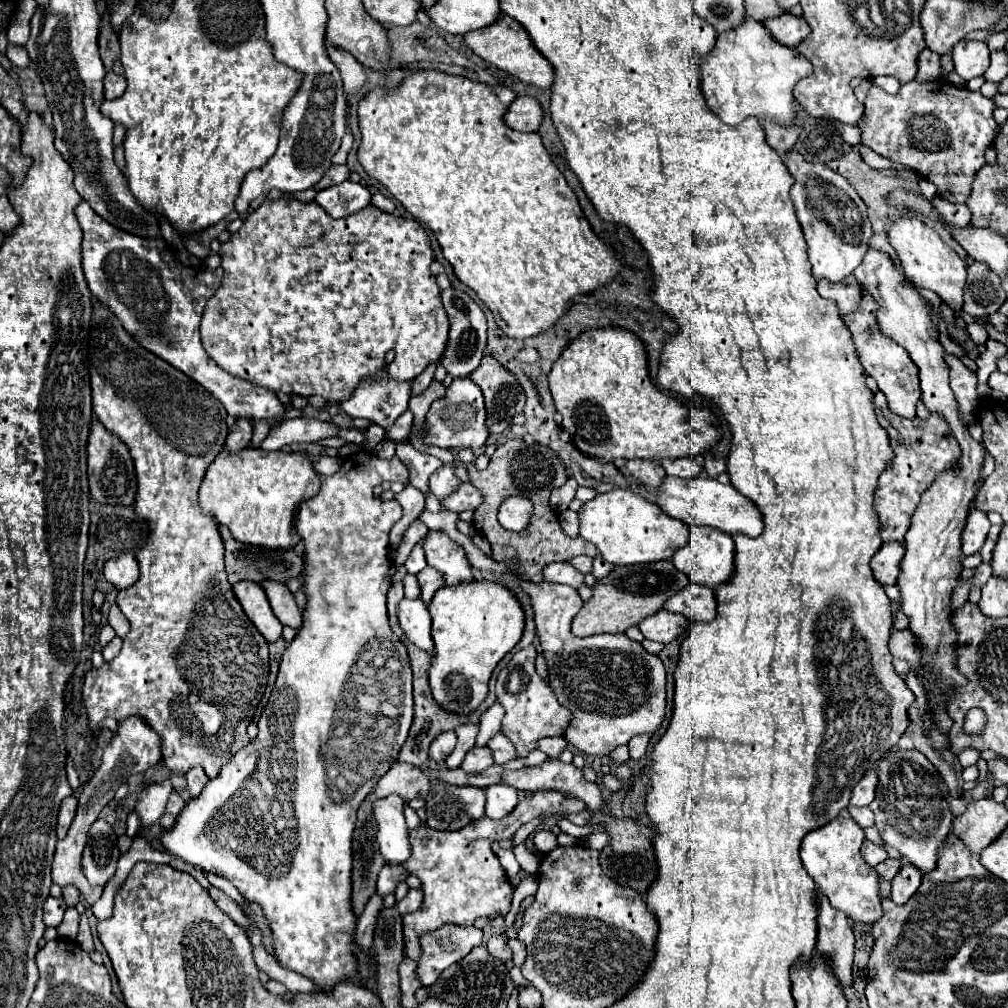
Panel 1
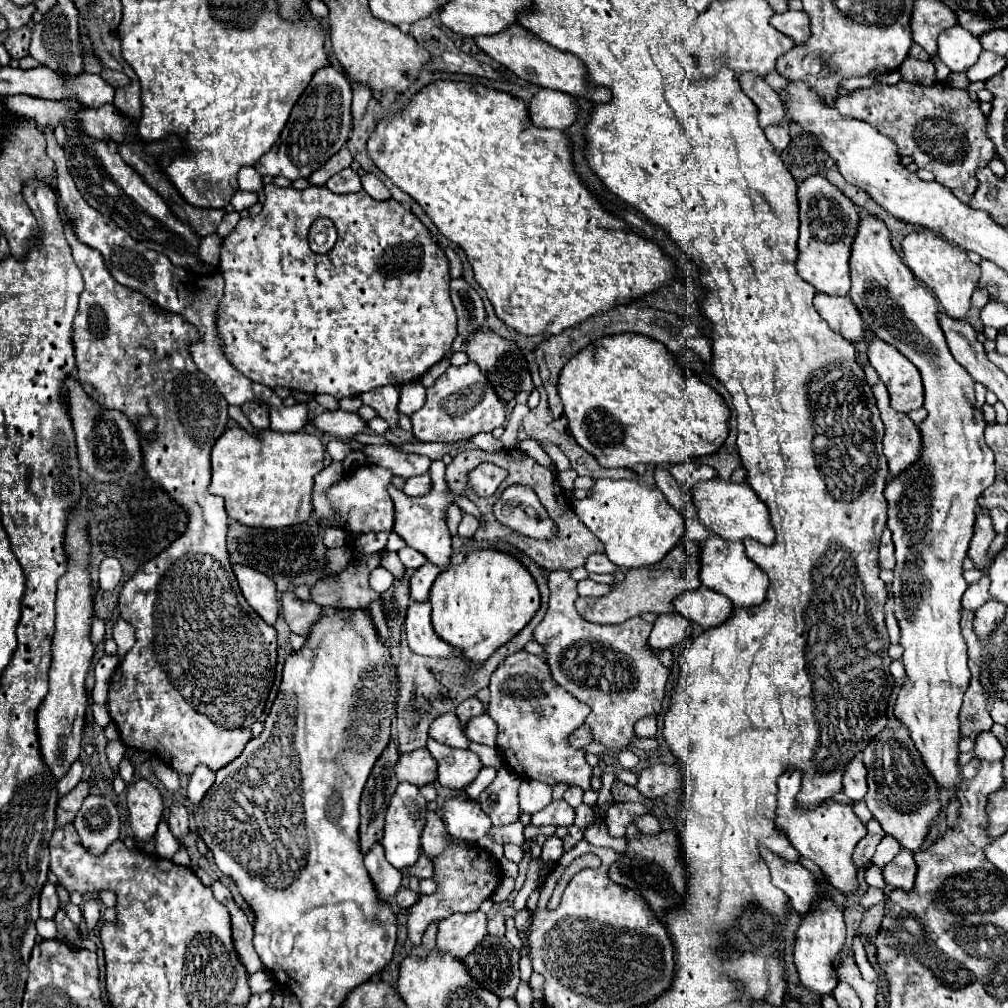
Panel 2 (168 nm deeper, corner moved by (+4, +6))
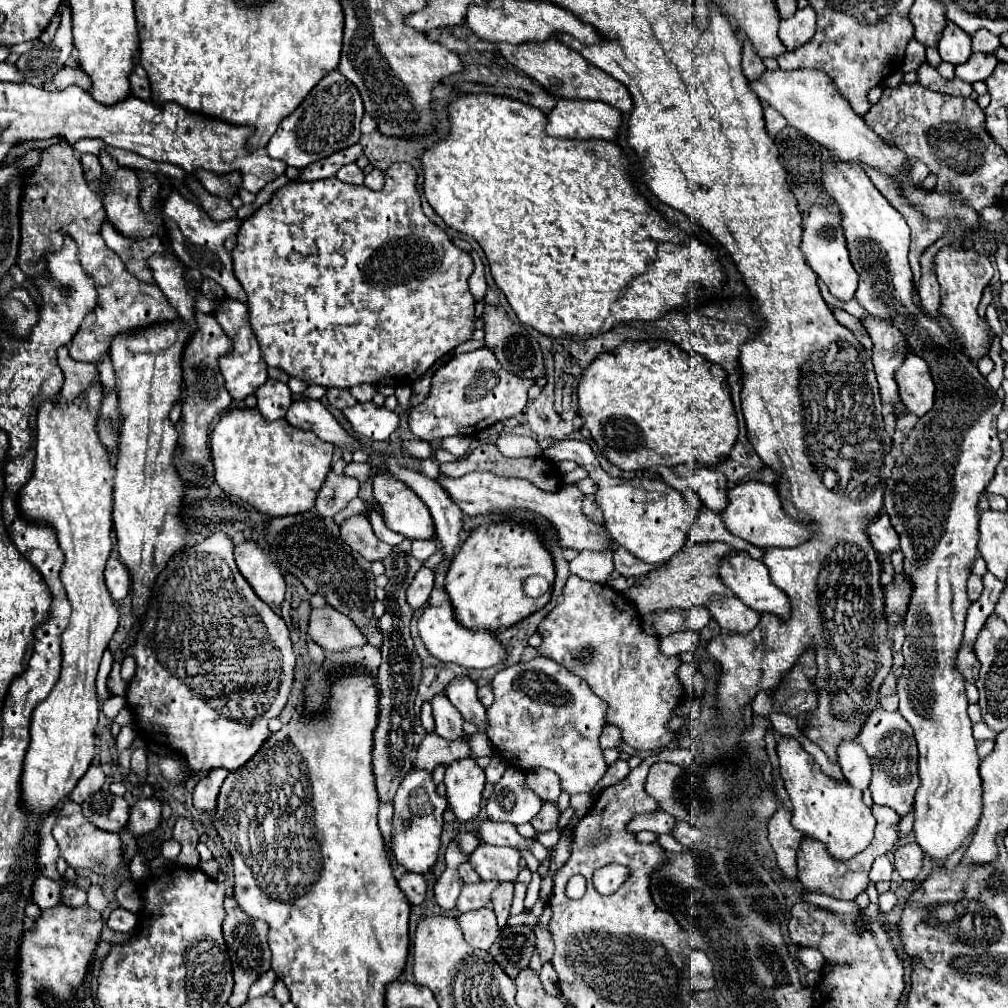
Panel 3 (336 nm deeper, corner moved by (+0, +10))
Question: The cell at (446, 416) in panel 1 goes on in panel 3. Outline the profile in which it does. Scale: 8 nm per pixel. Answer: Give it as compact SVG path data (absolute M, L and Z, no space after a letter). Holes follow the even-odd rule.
M488 347L454 355L434 373L430 397L418 407L410 409L410 429L424 441L460 433L472 435L494 425L496 421L520 413L528 401L530 385L532 381L518 379L518 375L510 375L506 369L502 369Z

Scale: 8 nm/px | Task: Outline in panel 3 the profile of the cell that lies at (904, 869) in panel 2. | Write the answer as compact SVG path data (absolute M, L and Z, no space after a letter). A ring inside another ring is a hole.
M904 843L894 853L894 867L900 873L902 879L914 879L922 871L924 851L918 847L918 843Z

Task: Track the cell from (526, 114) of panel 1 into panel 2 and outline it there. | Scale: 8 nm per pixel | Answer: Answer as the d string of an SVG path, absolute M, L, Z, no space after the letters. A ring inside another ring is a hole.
M538 89L528 103L530 121L536 127L566 129L576 119L576 103L570 95L554 89Z

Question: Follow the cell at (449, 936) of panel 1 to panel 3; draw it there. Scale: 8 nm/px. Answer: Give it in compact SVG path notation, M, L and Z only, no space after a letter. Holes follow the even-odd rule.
M482 907L482 909L476 909L476 911L462 913L458 917L458 923L460 923L462 931L464 931L466 941L472 947L484 947L484 949L492 947L494 941L500 935L496 915L494 915L494 911L490 907Z

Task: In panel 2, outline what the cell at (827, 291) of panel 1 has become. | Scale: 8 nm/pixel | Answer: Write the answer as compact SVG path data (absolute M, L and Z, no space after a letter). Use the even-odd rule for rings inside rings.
M816 293L814 297L814 307L826 319L826 323L842 333L850 341L860 341L862 339L862 317L858 313L858 307L850 301L850 297L838 297L838 295L826 295L826 293Z

